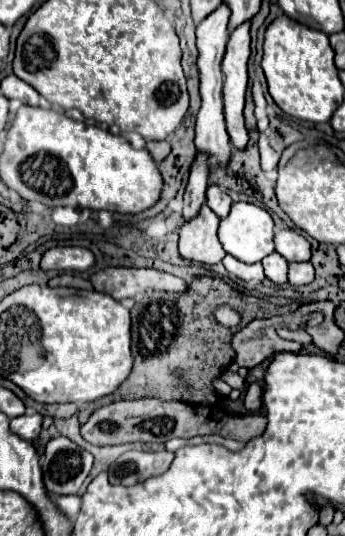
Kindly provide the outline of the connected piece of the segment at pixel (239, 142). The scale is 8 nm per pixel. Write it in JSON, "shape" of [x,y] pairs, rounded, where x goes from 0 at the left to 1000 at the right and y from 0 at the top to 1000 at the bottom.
{"shape":[[[728,37],[716,45],[693,45],[693,52],[681,52],[681,60],[670,60],[664,78],[658,78],[658,93],[641,116],[641,131],[646,131],[646,190],[652,190],[652,228],[658,228],[658,250],[670,257],[675,276],[704,280],[704,272],[716,272],[722,265],[722,250],[704,228],[704,194],[710,194],[710,172],[716,172],[716,116],[728,104]]]}

